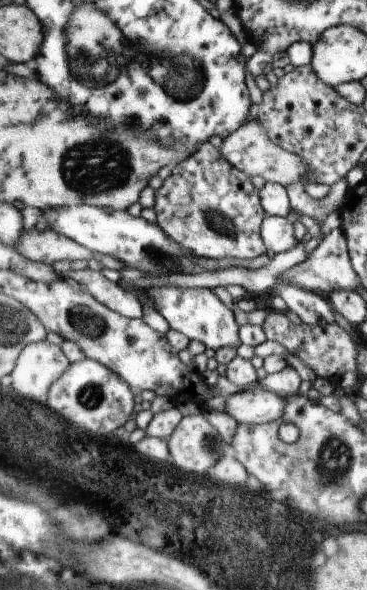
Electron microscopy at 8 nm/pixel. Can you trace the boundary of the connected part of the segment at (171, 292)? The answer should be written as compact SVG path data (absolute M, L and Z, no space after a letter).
M151 287L147 290L153 299L155 307L167 317L173 330L179 330L188 335L192 340L202 341L209 349L218 352L225 347L243 344L241 326L235 321L233 309L215 293L213 288L201 287Z

